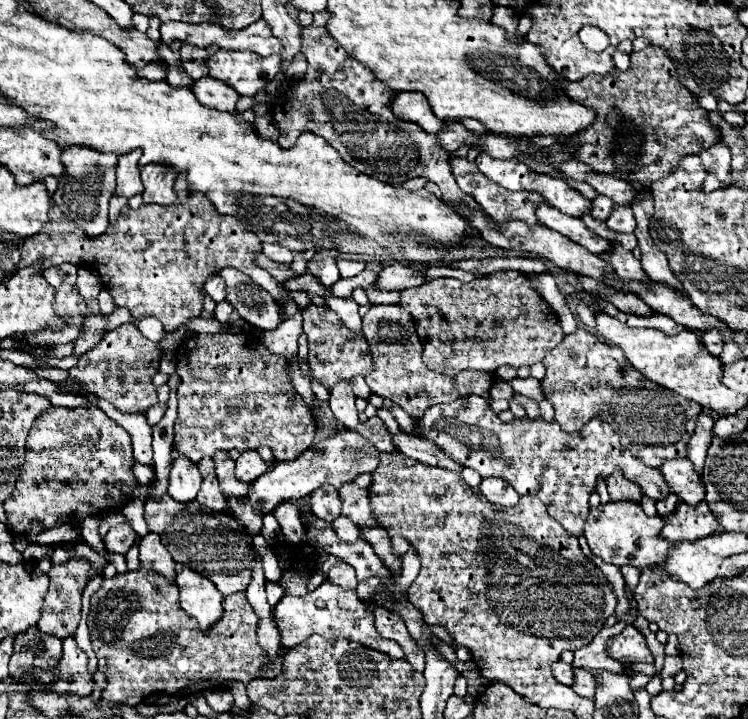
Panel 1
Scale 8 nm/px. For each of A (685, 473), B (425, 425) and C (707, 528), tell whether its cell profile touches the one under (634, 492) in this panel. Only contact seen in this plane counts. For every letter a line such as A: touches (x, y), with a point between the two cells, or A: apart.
A: apart
B: touches (628, 477)
C: apart

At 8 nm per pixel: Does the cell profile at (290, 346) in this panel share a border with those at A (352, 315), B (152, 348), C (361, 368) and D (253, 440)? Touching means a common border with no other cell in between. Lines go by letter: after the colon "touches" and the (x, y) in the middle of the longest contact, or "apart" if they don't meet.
A: apart
B: apart
C: touches (301, 320)
D: touches (269, 349)

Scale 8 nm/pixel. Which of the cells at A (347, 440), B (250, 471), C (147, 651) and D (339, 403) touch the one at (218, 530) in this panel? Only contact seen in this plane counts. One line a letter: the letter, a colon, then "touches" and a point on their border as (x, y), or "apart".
A: touches (242, 525)
B: apart
C: touches (234, 593)
D: apart

